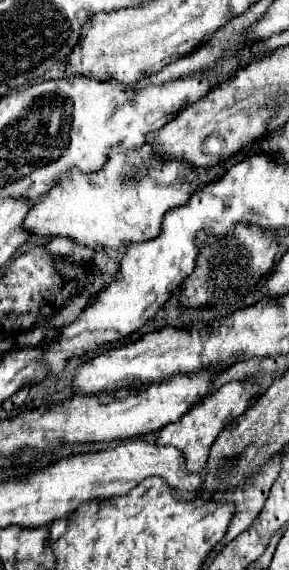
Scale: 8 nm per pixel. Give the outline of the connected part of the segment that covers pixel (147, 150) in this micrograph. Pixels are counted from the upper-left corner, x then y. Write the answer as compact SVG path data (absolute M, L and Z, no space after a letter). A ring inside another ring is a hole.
M150 144L130 150L112 148L106 164L98 172L84 174L74 168L58 176L58 184L42 194L34 202L34 208L28 210L22 228L34 236L66 236L76 244L88 248L120 248L130 242L154 240L162 232L162 220L168 210L186 204L196 190L204 188L210 182L216 182L222 174L226 174L226 164L212 168L192 168L178 160L164 160L162 154L154 154L154 148L150 148Z

